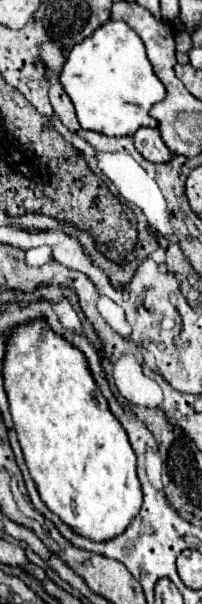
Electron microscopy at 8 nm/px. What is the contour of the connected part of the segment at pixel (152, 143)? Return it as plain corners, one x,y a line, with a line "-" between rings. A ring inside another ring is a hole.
138,129
134,135
134,143
140,155
152,163
166,163
172,157
168,147
160,139
158,129

